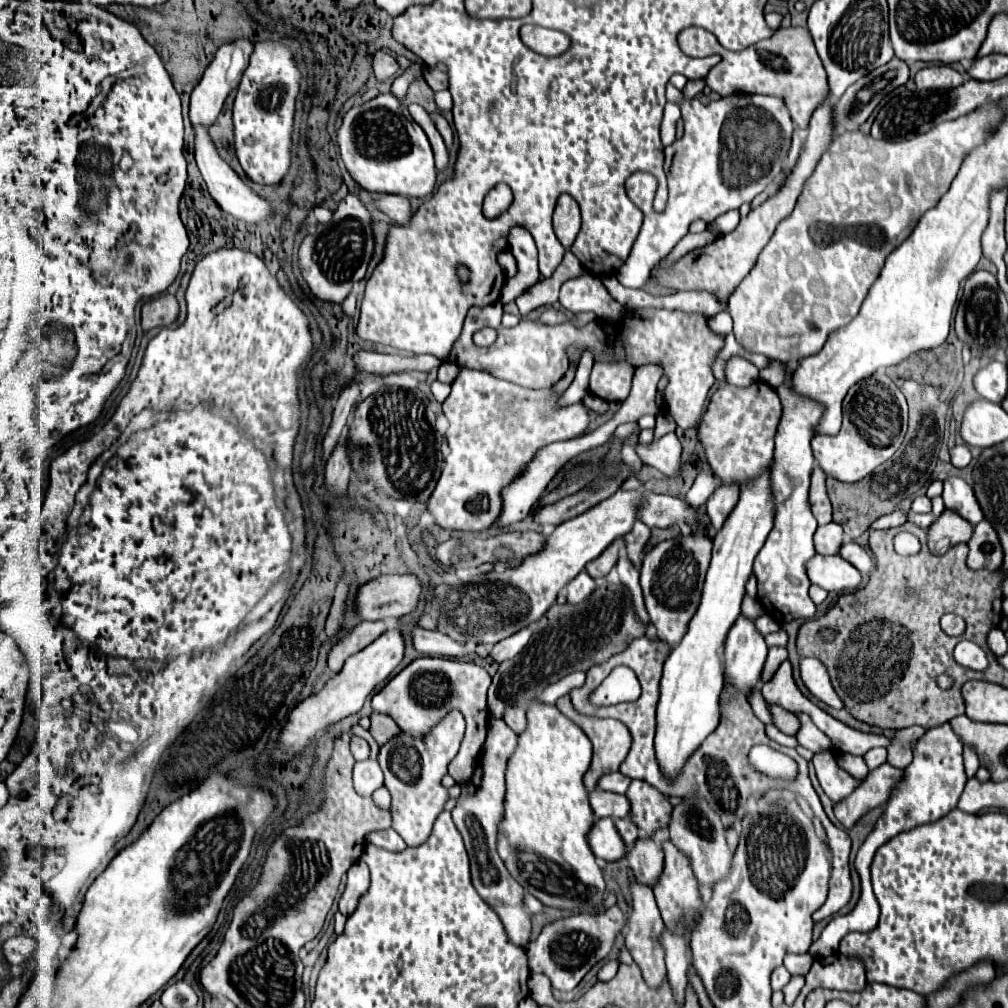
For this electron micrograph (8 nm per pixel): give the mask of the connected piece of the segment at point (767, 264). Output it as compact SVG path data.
M990 103L960 119L944 121L928 133L908 141L894 143L874 139L860 129L838 135L804 183L794 211L778 223L768 245L758 255L756 265L730 295L728 313L734 319L734 335L738 343L750 353L778 359L784 365L820 351L826 337L838 327L844 327L844 323L850 323L856 315L888 253L912 233L924 211L936 207L942 195L950 189L968 151L978 143L984 143L1000 121L1002 109L996 103Z

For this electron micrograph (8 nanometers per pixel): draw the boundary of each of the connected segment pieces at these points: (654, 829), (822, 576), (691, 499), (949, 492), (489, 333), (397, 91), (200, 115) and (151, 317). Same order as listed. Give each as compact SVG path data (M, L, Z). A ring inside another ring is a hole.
M634 779L626 791L626 797L630 801L630 819L640 829L642 837L654 837L668 825L672 805L658 789Z
M814 555L806 563L808 579L826 589L836 593L850 593L860 587L860 573L840 555Z
M704 461L704 463L702 463L702 469L700 469L700 473L698 473L694 485L692 485L692 489L690 489L688 495L686 495L686 503L688 503L690 507L700 507L700 505L704 505L704 503L708 501L712 489L716 489L716 477L712 475L712 469L710 469L708 463Z
M958 477L946 479L942 499L944 499L946 509L956 511L960 517L964 517L972 525L976 525L984 519L984 515L980 511L980 505L976 503L974 491L964 479L958 479Z
M486 327L486 329L480 329L480 331L474 333L474 343L480 345L480 347L488 347L488 345L492 345L494 339L496 339L496 331L494 331L494 329L488 329L488 327Z
M414 63L410 71L406 71L404 75L400 75L398 79L394 79L394 83L392 83L392 87L390 87L390 93L392 93L396 99L404 101L404 99L406 99L406 91L408 91L408 85L410 85L410 81L414 79L414 75L416 75L418 71L422 71L422 65Z
M238 39L234 43L226 43L226 45L222 45L218 49L214 61L208 65L202 81L194 87L192 97L190 97L190 123L194 127L196 125L202 125L202 127L214 125L218 113L222 111L222 105L224 105L228 93L238 87L238 83L242 79L242 73L248 67L248 57L250 57L252 49L254 49L254 45L248 43L248 41L244 41L244 39Z
M158 295L142 307L142 329L150 331L154 327L172 325L178 319L180 307L174 295Z

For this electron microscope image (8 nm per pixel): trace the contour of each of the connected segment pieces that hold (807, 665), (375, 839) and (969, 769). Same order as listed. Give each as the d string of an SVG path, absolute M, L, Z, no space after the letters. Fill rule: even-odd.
M800 659L800 677L806 689L822 703L826 703L832 709L842 709L844 703L838 699L838 695L832 689L832 683L828 679L826 667L818 659Z
M384 829L384 831L372 831L368 835L368 841L382 847L382 849L388 849L388 851L404 851L406 849L406 843L404 839L394 831L394 829Z
M964 747L964 765L966 765L966 775L968 775L968 777L974 777L976 771L978 771L978 767L980 767L978 755L976 755L974 749L970 749L970 747Z

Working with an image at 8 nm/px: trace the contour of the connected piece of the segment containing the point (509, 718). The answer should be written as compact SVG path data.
M518 705L506 707L502 719L504 719L516 733L520 733L522 727L526 727L526 711L524 711L522 707L518 707Z

